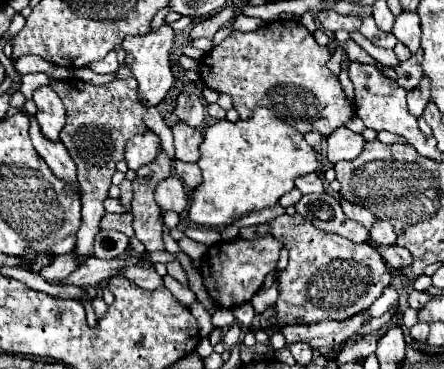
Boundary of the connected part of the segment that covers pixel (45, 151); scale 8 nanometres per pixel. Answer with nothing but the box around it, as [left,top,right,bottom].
[30,116,80,192]

